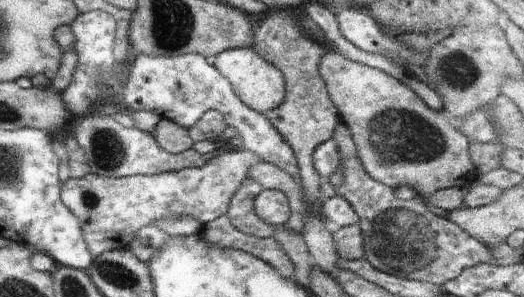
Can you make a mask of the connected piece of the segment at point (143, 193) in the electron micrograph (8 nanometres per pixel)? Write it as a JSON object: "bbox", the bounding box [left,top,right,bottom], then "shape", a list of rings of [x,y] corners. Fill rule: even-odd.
{"bbox":[60,149,262,258],"shape":[[[248,149],[222,151],[202,167],[190,167],[174,172],[162,172],[154,175],[122,176],[108,178],[89,172],[84,177],[72,178],[61,183],[60,199],[62,203],[80,219],[88,251],[93,258],[110,249],[127,249],[130,241],[142,227],[152,226],[166,215],[194,215],[202,224],[226,215],[230,200],[236,189],[247,178],[248,169],[262,161],[256,153]]]}

